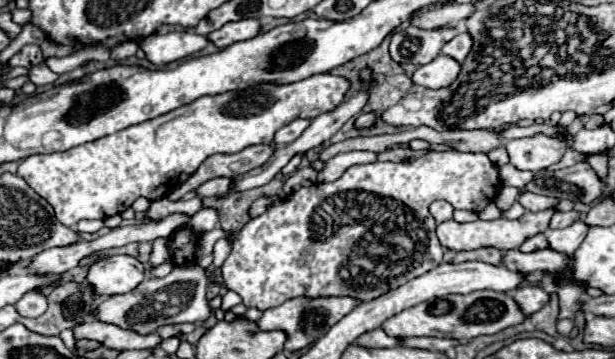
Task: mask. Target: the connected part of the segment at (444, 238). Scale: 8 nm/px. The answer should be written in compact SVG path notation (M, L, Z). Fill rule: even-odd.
M544 210L544 212L526 212L522 218L518 220L508 220L508 218L498 218L492 222L486 220L476 220L470 224L458 224L454 220L442 222L436 228L438 240L444 248L454 250L454 252L462 252L462 250L476 250L476 248L498 248L498 250L516 250L524 240L544 232L548 228L550 216L554 214L554 210Z

